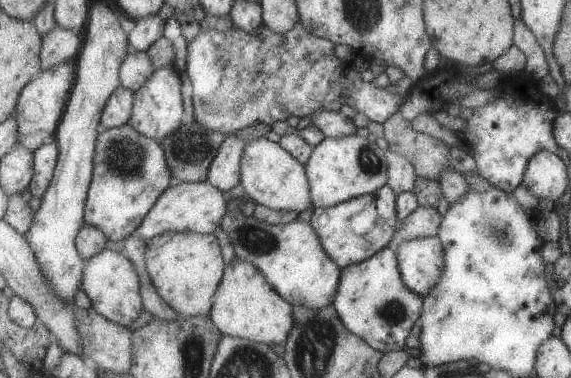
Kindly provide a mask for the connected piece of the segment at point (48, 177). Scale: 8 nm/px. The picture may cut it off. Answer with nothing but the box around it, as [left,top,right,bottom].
[30,140,60,200]

